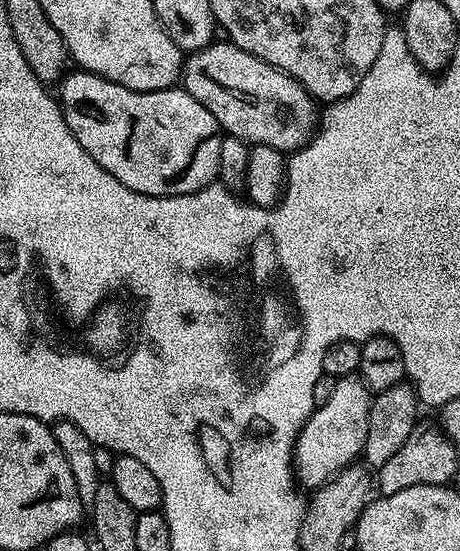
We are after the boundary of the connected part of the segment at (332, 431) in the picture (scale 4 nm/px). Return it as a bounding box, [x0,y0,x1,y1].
[294,375,373,491]

